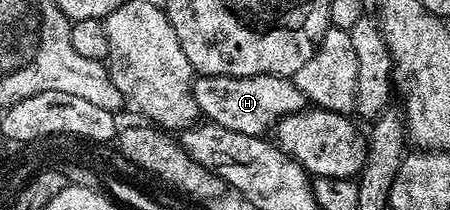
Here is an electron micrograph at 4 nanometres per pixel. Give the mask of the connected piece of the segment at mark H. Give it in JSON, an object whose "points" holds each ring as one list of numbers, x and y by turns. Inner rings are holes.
{"points":[[201,75,193,78,192,92,200,114,207,122,247,135,263,136,267,127,268,130,275,128,281,119,293,115,295,111,303,111,306,107,304,94,291,78,283,75]]}

